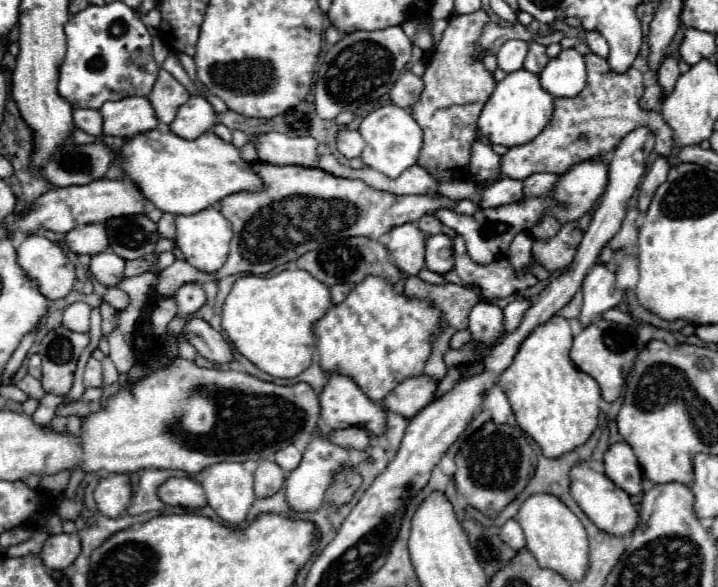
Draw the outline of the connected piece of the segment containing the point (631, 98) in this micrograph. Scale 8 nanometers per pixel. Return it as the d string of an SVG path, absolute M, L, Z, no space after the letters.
M596 54L584 56L588 70L586 88L574 98L556 98L550 124L530 142L510 148L500 160L500 176L524 180L538 172L564 174L574 164L586 160L608 160L618 142L634 128L646 126L656 136L656 152L668 156L672 152L672 128L662 120L660 112L642 110L640 98L644 94L642 72L628 68L626 72L614 72L608 62Z

